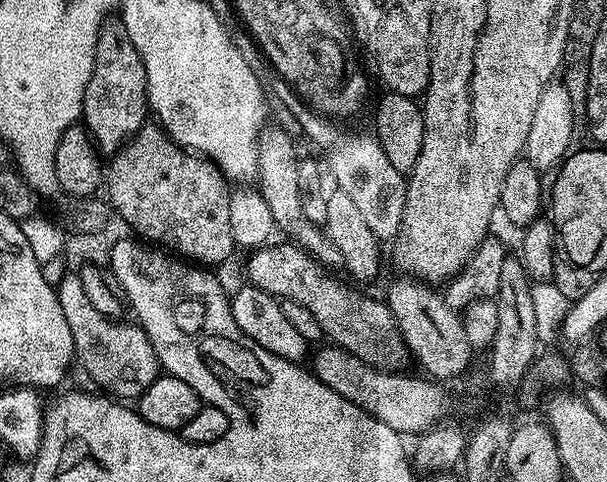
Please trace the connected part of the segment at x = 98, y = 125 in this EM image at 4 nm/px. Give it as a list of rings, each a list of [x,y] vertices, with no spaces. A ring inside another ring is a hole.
[[[109,20],[98,35],[94,71],[90,75],[90,83],[86,83],[82,124],[101,154],[115,155],[131,141],[149,117],[146,67],[142,67],[142,59],[138,51],[134,51],[130,35],[126,35],[123,20]]]

